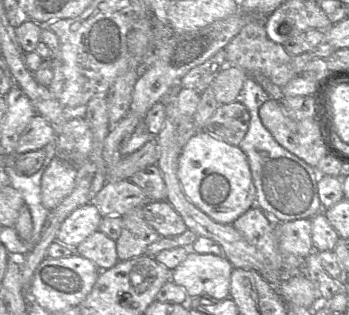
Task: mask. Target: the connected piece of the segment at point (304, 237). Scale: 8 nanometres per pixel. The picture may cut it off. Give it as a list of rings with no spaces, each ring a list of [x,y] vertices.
[[[310,219],[280,222],[275,225],[280,249],[305,259],[312,251],[312,226]]]

